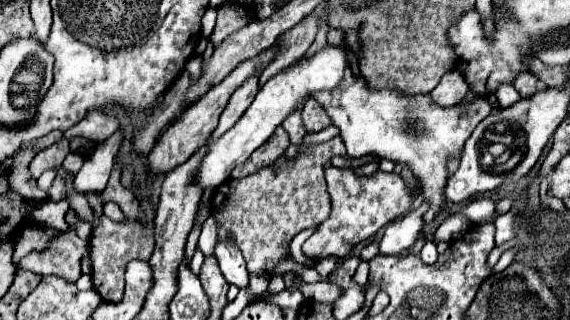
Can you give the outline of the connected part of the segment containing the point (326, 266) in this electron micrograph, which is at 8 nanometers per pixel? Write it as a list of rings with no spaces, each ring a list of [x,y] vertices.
[[[326,257],[326,259],[318,259],[316,261],[316,271],[326,279],[330,273],[334,273],[334,269],[338,267],[338,257]]]

